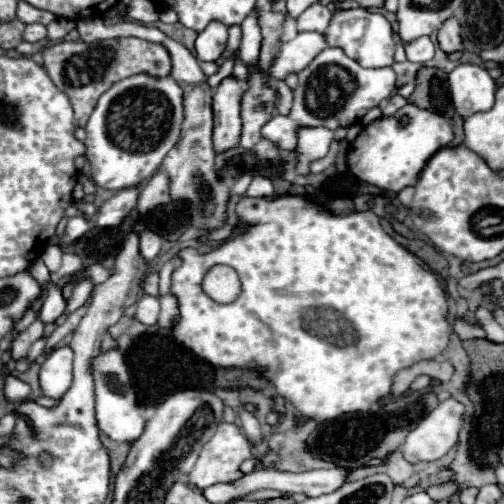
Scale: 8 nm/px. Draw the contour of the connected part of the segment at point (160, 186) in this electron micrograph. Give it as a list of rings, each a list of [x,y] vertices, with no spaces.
[[[155,172],[151,176],[151,180],[141,188],[139,192],[139,200],[137,200],[137,208],[141,214],[153,210],[159,204],[167,204],[171,200],[169,196],[169,184],[171,180],[167,180],[165,172]]]

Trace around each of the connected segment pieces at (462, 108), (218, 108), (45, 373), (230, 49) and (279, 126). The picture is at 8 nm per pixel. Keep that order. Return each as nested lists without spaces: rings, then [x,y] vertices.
[[[459,64],[449,72],[446,82],[459,116],[469,118],[475,112],[493,108],[497,86],[485,68],[477,64]]]
[[[227,76],[215,88],[213,94],[213,146],[215,152],[229,150],[239,144],[241,134],[241,118],[239,118],[239,102],[243,96],[241,80]]]
[[[57,346],[41,364],[39,382],[47,398],[61,398],[73,380],[73,350],[69,346]]]
[[[231,26],[231,28],[229,28],[227,46],[225,46],[225,50],[223,50],[223,56],[217,60],[217,66],[223,66],[223,62],[225,62],[227,58],[231,58],[233,52],[239,48],[239,44],[241,44],[241,28],[239,28],[239,26]]]
[[[325,48],[297,76],[299,76],[299,84],[293,92],[291,114],[275,116],[261,130],[267,140],[273,140],[281,148],[287,148],[285,140],[293,140],[295,130],[299,126],[325,126],[335,130],[359,122],[371,108],[379,106],[381,100],[391,98],[395,90],[395,72],[391,66],[363,68],[355,60],[347,58],[341,48]]]

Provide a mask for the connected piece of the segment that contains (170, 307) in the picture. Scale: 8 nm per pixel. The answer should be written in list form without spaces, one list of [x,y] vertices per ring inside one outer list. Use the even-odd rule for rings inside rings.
[[[167,294],[167,296],[159,298],[159,302],[161,302],[161,316],[159,316],[159,326],[169,330],[169,328],[173,326],[173,322],[177,320],[177,302],[175,302],[175,298],[173,298],[171,294]]]

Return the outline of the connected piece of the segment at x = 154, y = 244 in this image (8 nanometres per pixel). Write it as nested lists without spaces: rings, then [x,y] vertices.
[[[147,230],[141,234],[141,240],[139,240],[139,254],[143,256],[145,262],[151,262],[161,250],[161,238],[159,234]]]

